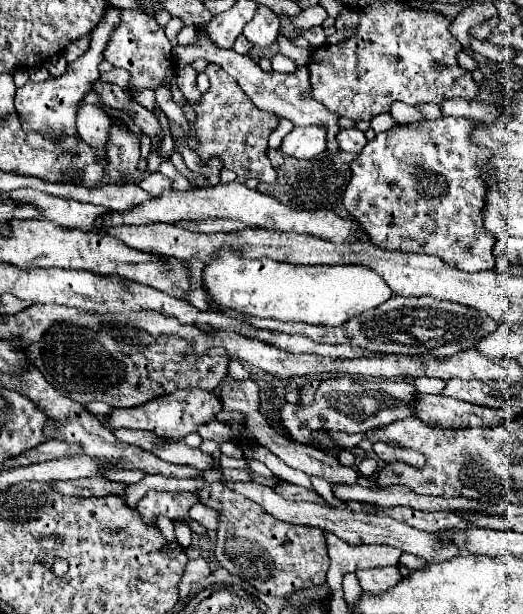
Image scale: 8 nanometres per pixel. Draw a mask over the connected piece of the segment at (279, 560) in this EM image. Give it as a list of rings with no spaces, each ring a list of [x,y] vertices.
[[[221,481],[205,485],[197,493],[197,497],[203,505],[219,511],[221,523],[217,529],[215,557],[221,563],[221,567],[225,567],[233,575],[249,581],[255,589],[259,589],[267,595],[277,595],[277,597],[285,597],[285,595],[289,595],[297,589],[303,589],[303,587],[313,587],[313,585],[325,583],[325,575],[327,575],[327,567],[329,567],[329,555],[327,555],[327,545],[325,545],[325,537],[323,537],[321,529],[277,521],[273,515],[265,513],[253,501],[229,491]]]

